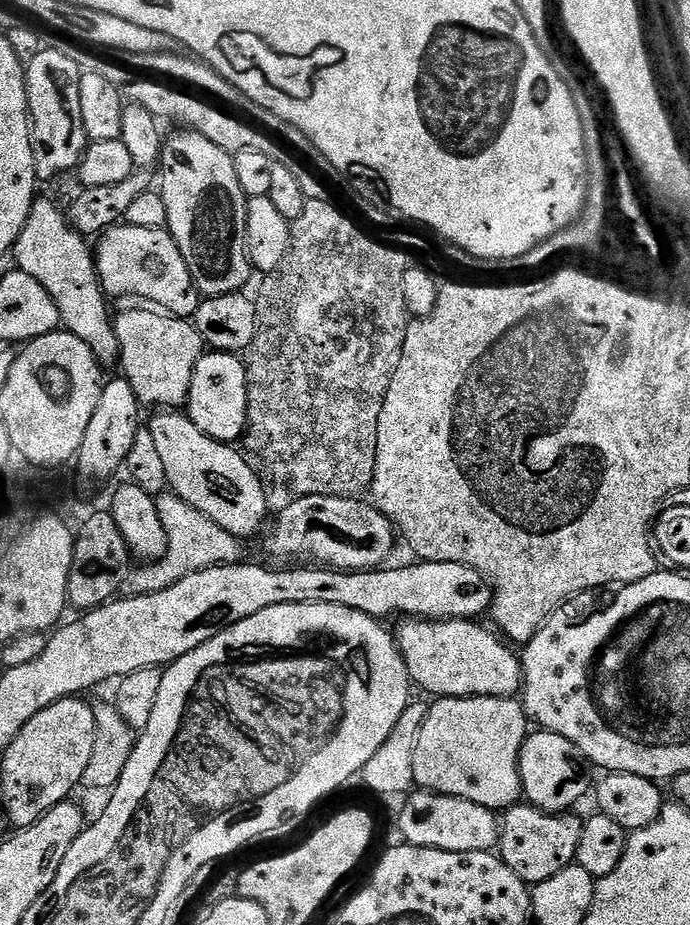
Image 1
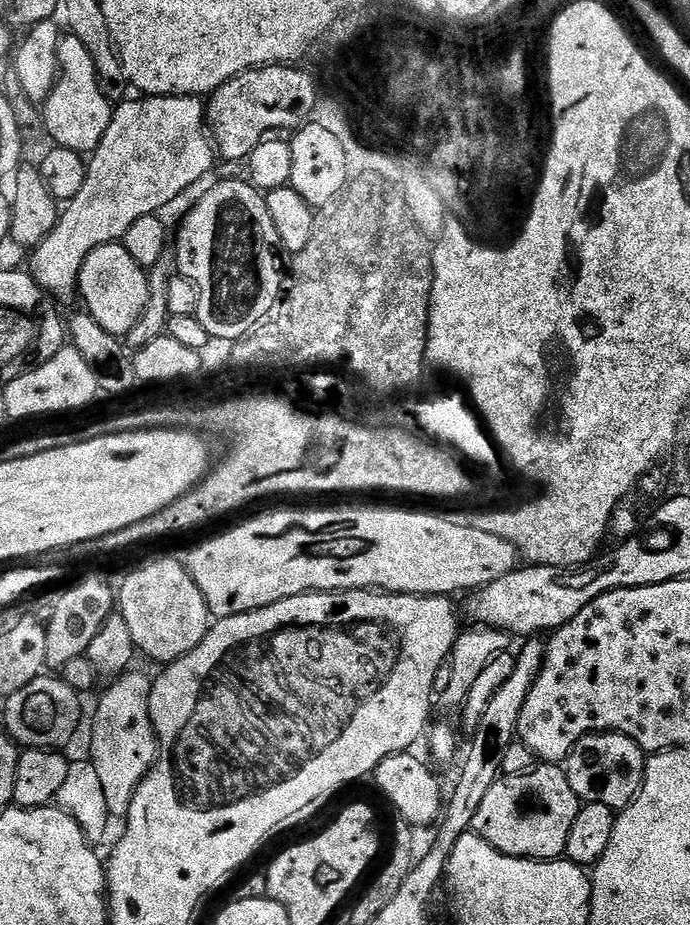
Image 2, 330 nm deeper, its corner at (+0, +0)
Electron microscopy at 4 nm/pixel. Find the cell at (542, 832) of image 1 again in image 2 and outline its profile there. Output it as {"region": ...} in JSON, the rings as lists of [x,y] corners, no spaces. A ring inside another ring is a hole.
{"region":[[[540,762],[517,776],[501,775],[494,786],[490,786],[478,814],[474,814],[471,831],[507,856],[523,860],[558,860],[566,853],[566,838],[570,838],[570,826],[574,826],[581,806],[582,802],[570,786],[567,771]]]}

